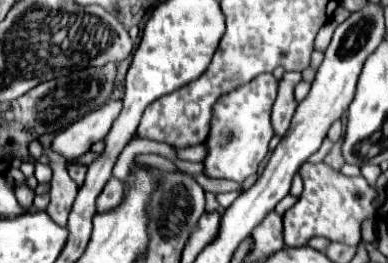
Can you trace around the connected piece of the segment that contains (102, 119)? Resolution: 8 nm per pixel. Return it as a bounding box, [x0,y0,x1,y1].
[51,100,123,160]

